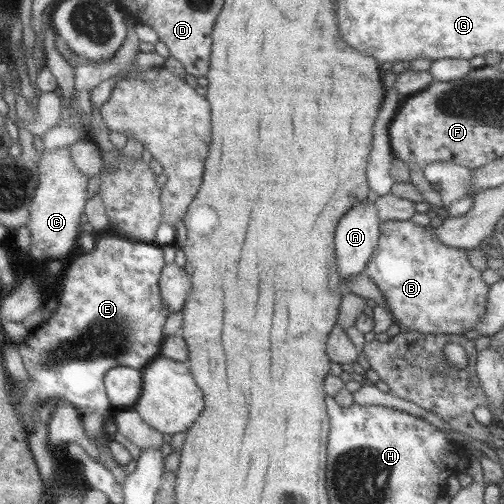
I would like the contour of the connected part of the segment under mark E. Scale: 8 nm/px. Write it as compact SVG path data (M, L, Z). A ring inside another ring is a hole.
M111 232L101 234L100 237L96 238L91 252L82 253L72 260L67 268L67 273L62 283L62 290L56 294L59 299L59 306L54 311L54 317L45 323L41 323L37 328L31 331L29 333L29 338L24 340L20 345L21 354L25 366L30 372L31 380L29 382L11 380L10 386L11 396L18 408L18 415L22 418L27 432L35 432L35 419L37 419L37 416L35 416L35 407L42 407L47 400L53 398L71 401L81 415L93 412L106 414L107 410L109 410L109 402L103 400L103 392L105 392L105 390L103 390L104 380L101 380L101 378L104 378L104 374L113 367L131 367L141 371L151 360L159 356L162 340L165 338L163 332L165 319L167 318L167 314L170 313L167 306L163 304L163 299L161 298L158 288L158 280L161 270L163 270L163 266L162 247L159 245L129 240Z

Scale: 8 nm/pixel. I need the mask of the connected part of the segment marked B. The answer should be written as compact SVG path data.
M387 220L380 222L379 228L376 250L366 260L363 274L379 289L397 324L407 331L440 336L463 335L467 330L473 332L486 309L488 286L481 280L481 272L469 263L468 250L439 244L429 225L417 226L410 220Z

